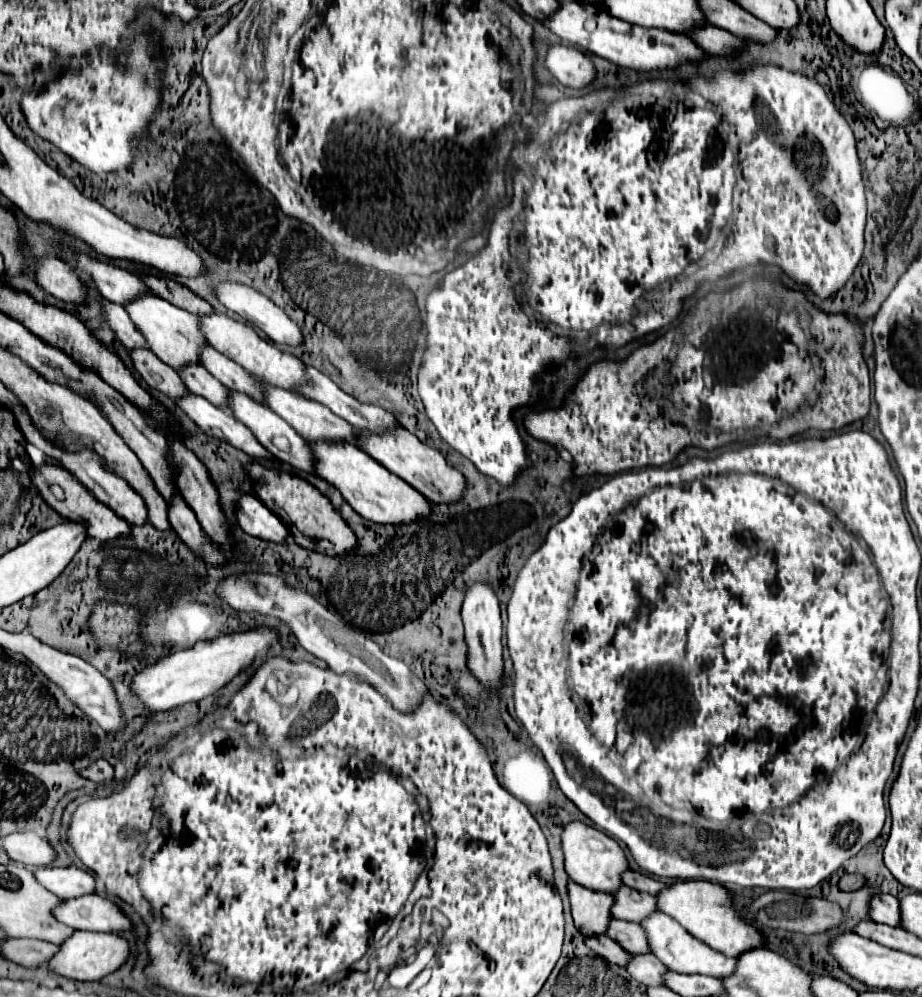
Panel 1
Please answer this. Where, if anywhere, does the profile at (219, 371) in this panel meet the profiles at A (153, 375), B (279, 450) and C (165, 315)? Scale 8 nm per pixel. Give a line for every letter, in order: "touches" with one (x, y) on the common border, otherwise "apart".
A: apart
B: touches (246, 394)
C: touches (198, 351)

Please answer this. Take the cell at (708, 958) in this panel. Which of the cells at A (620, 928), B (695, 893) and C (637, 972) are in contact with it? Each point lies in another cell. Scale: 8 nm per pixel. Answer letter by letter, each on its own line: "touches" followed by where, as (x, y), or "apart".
A: touches (645, 937)
B: touches (694, 935)
C: touches (659, 960)

